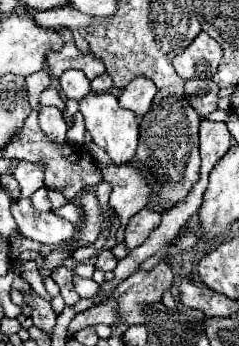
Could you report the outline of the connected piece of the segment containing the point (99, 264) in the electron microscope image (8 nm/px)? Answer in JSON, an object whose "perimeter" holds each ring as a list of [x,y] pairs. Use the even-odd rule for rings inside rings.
{"perimeter":[[[104,249],[98,257],[96,257],[96,269],[102,269],[102,271],[114,271],[116,267],[116,259],[112,255],[110,249]]]}

